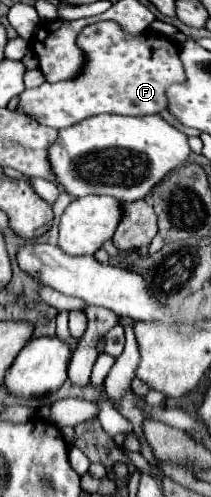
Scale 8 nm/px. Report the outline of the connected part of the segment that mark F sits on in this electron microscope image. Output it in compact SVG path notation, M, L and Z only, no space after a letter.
M105 20L89 24L77 36L83 52L79 76L63 82L43 82L19 96L19 108L51 128L69 128L97 114L159 114L167 108L167 88L185 82L179 46L155 32L129 34L117 22Z

